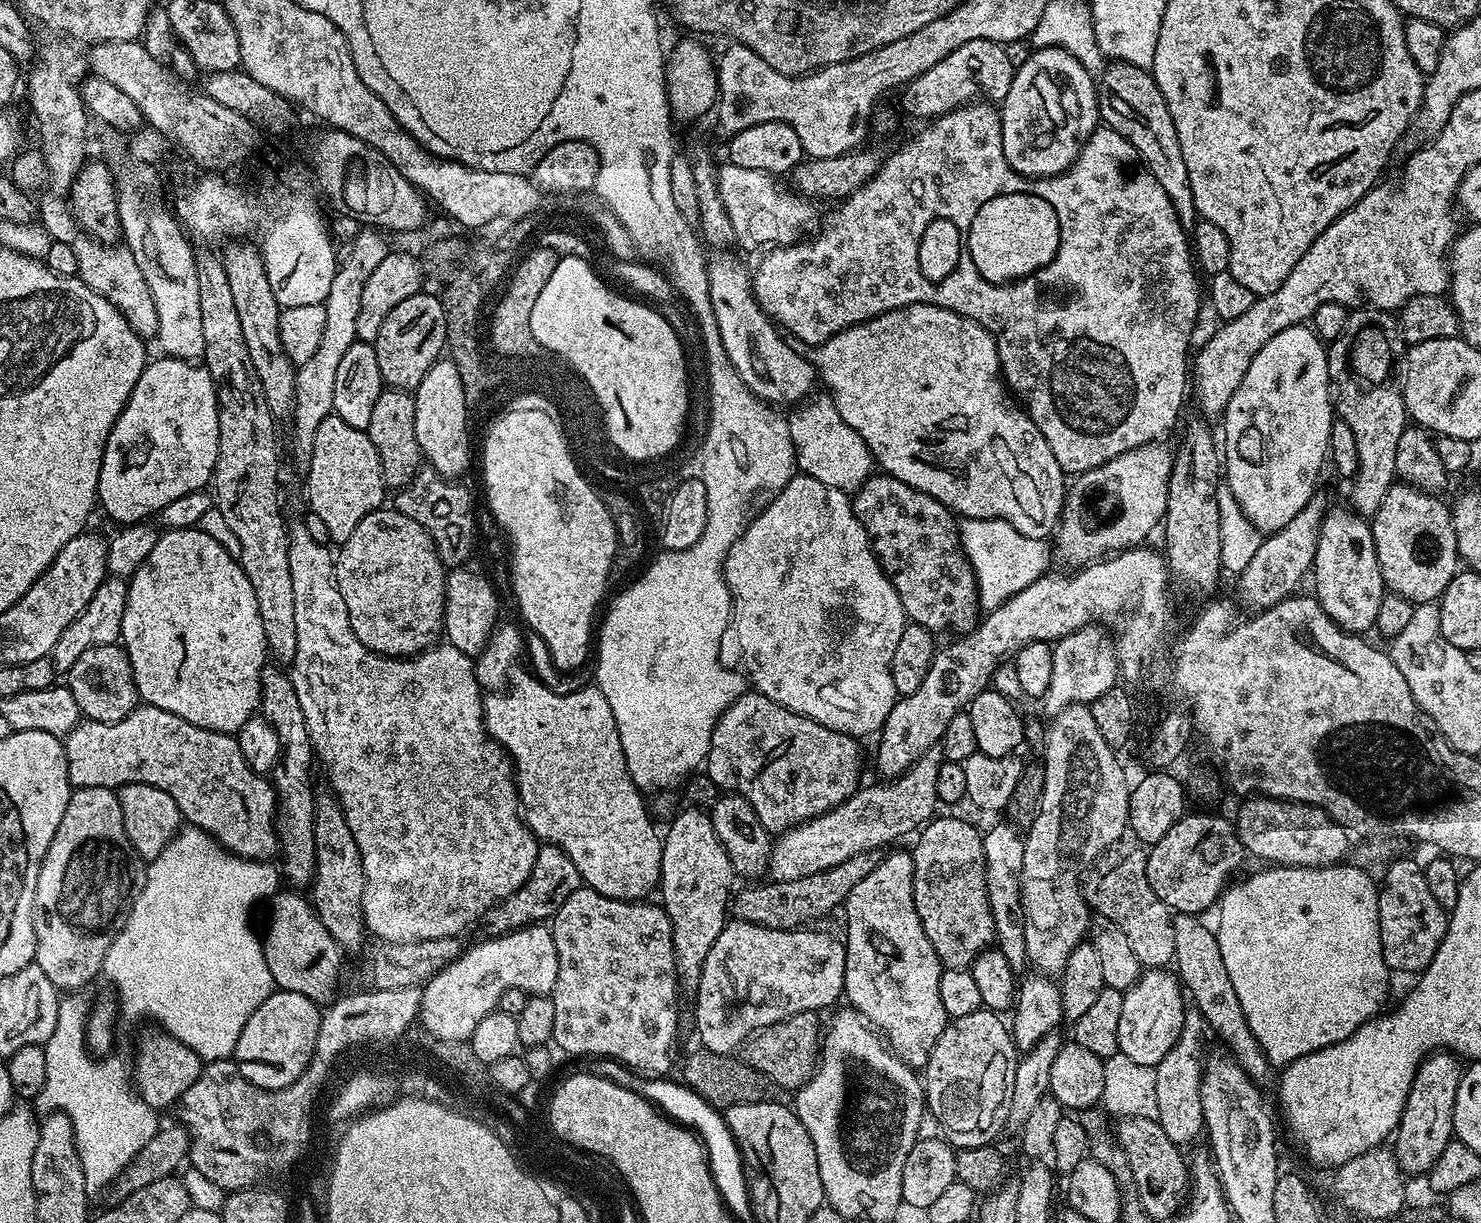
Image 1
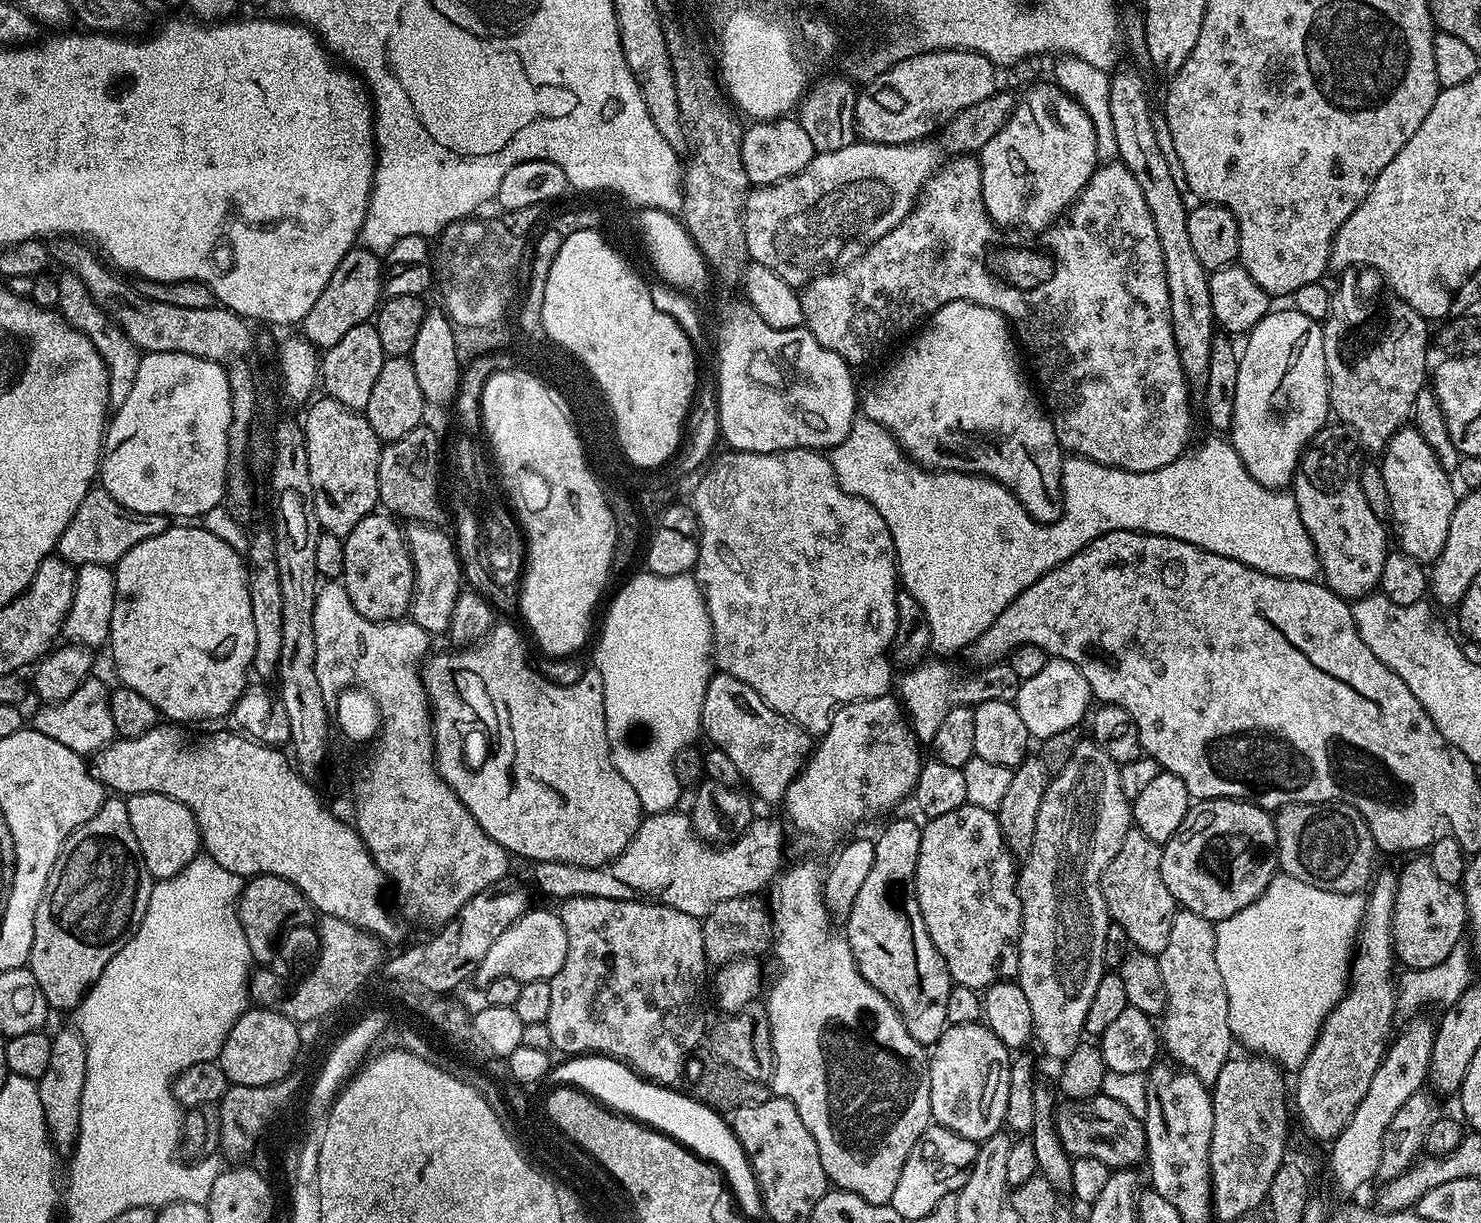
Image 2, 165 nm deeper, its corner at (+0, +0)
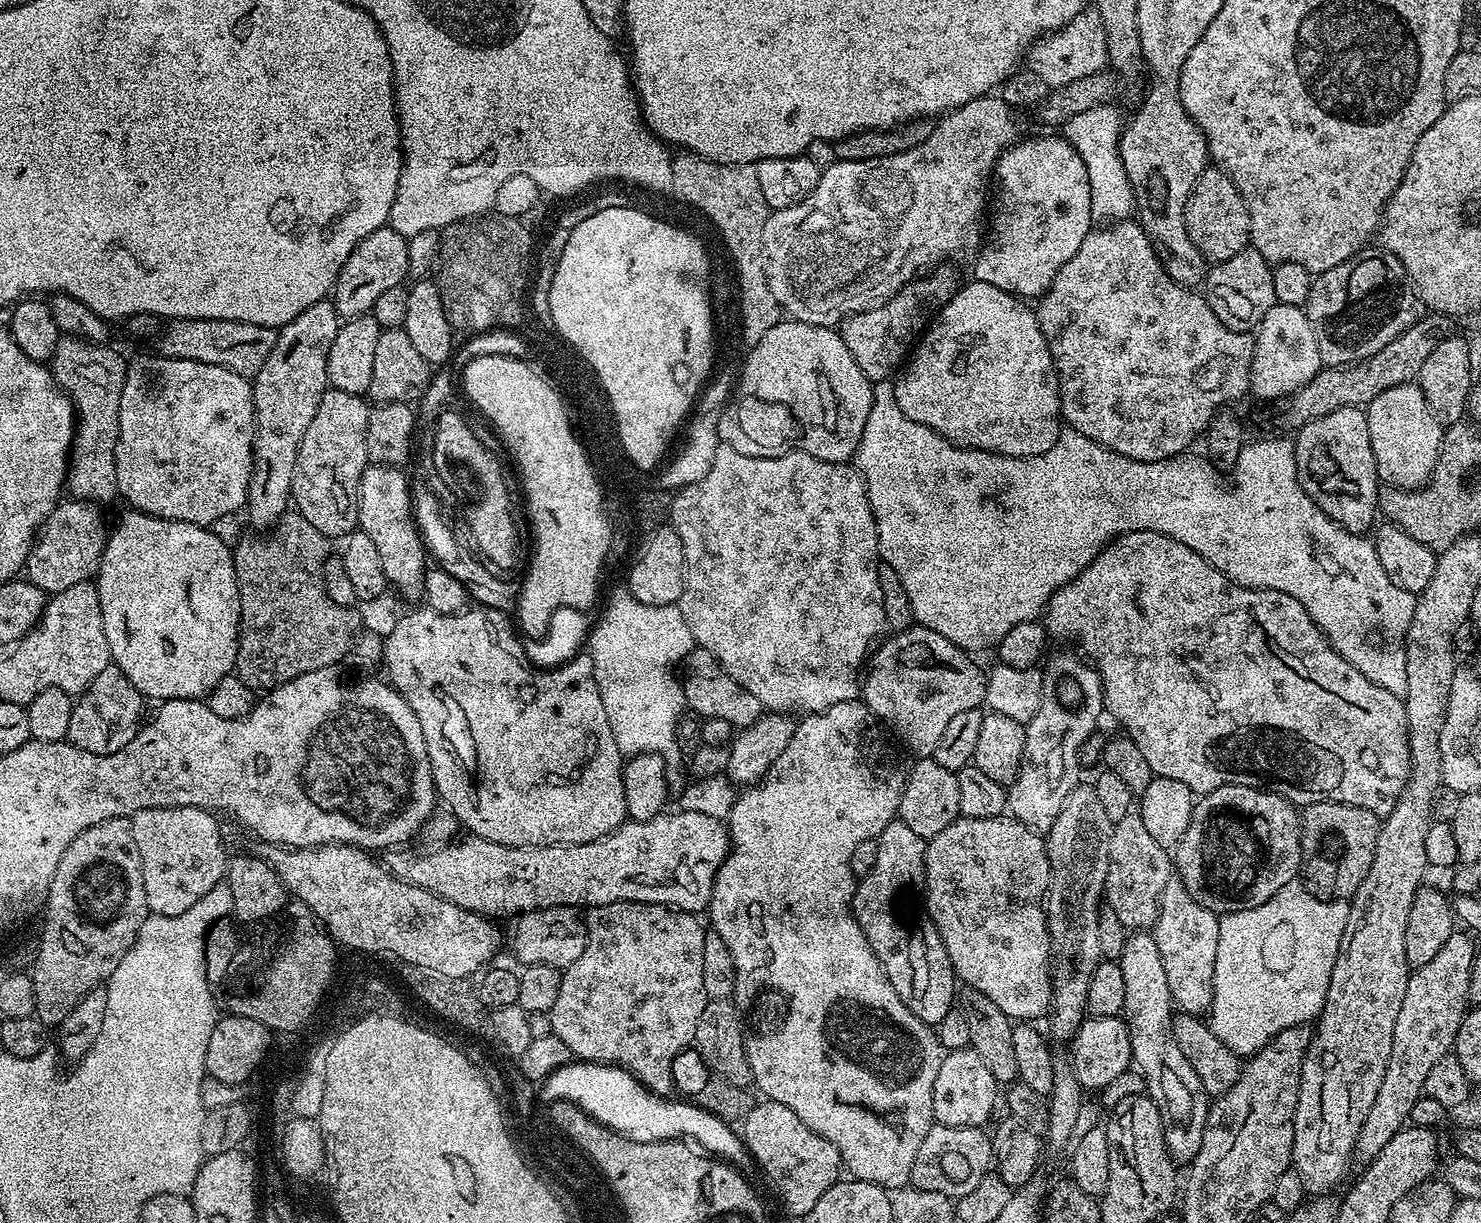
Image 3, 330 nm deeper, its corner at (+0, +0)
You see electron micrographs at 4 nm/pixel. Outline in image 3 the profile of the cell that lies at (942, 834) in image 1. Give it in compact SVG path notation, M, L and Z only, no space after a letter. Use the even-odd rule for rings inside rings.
M1010 814L994 818L970 818L957 816L942 834L934 834L924 850L924 887L922 889L922 904L932 925L942 938L942 946L946 946L946 954L952 963L952 969L957 974L961 985L978 990L978 994L986 994L1002 1014L1006 1014L1013 1022L1036 1022L1039 1016L1047 1017L1052 1006L1052 939L1048 933L1048 913L1046 897L1050 882L1050 860L1045 837L1041 833L1030 830L1022 822L1018 822Z

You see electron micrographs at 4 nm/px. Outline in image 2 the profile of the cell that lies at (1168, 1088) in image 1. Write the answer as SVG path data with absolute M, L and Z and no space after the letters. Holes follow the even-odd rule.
M1177 911L1170 926L1170 939L1166 950L1158 957L1161 966L1162 981L1165 983L1168 1004L1162 1015L1162 1048L1168 1051L1173 1061L1186 1072L1192 1072L1206 1085L1211 1085L1218 1078L1218 1070L1233 1055L1234 1037L1230 1030L1228 1017L1228 999L1222 974L1218 971L1216 957L1216 929L1213 921L1202 918L1193 912Z

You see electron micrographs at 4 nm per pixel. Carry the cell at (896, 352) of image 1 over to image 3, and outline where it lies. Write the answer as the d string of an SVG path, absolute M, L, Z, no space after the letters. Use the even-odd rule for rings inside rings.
M975 278L969 280L969 284L965 288L964 285L957 287L953 296L948 299L948 303L935 313L934 319L927 325L926 331L913 347L910 359L903 365L899 375L895 377L894 387L898 406L906 418L910 418L914 422L922 422L922 426L930 426L937 434L945 436L950 443L957 444L960 448L977 448L987 452L997 452L1003 456L1041 456L1046 454L1046 450L1050 450L1050 446L1054 446L1054 442L1058 442L1058 434L1062 430L1060 376L1056 373L1054 358L1050 354L1050 346L1042 334L1035 311L1031 307L1027 308L1024 305L1027 303L1021 297L1012 296L1006 290L998 290L998 286L990 286L990 282L982 282Z

